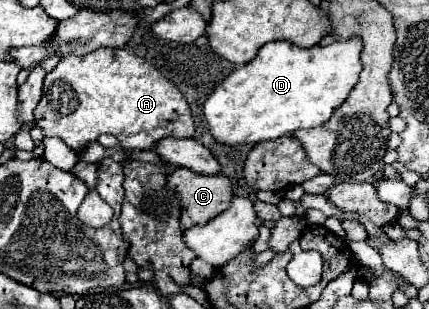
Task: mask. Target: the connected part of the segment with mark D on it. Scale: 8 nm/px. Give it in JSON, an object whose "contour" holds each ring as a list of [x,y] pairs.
{"contour":[[[338,40],[330,46],[298,48],[292,42],[268,42],[246,66],[230,72],[204,102],[204,122],[220,144],[256,144],[288,136],[298,128],[324,124],[358,82],[362,42]]]}

